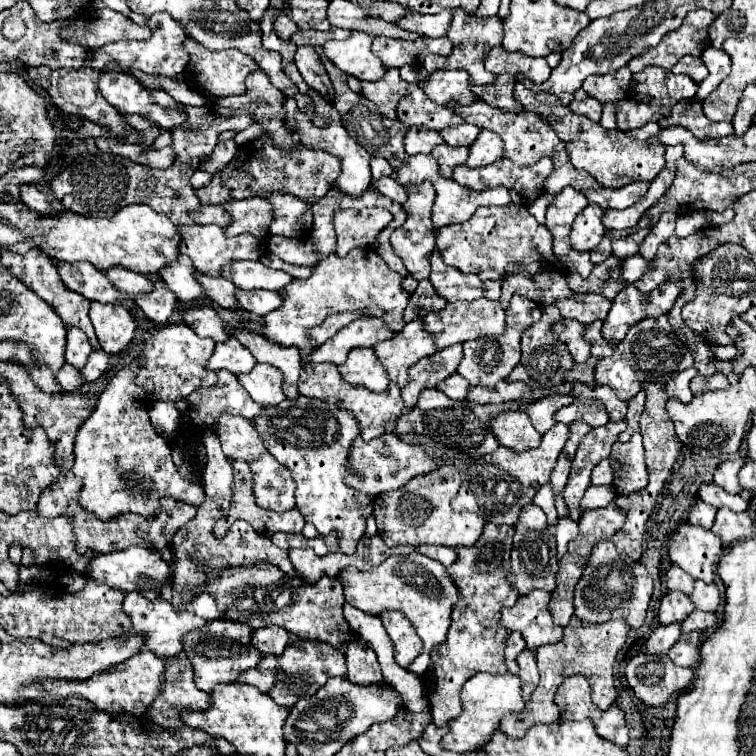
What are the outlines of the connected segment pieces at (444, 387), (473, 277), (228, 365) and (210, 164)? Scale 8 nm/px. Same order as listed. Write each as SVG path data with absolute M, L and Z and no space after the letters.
M453 372L449 378L445 378L443 382L439 382L435 388L441 390L445 396L449 396L453 400L465 400L469 384L465 382L465 378L461 378L457 372Z
M439 254L429 256L431 262L431 274L429 280L435 286L437 294L443 296L447 302L467 300L473 302L483 296L483 282L477 278L477 274L463 274L461 270L455 270L453 266L447 266Z
M229 338L215 346L213 356L207 362L207 370L229 370L233 374L243 374L255 366L253 354L239 344L237 338Z
M219 142L213 150L213 156L209 156L207 160L201 160L201 170L209 172L209 174L215 174L217 170L221 170L227 162L231 162L231 158L235 156L235 150L239 146L233 144L233 142Z

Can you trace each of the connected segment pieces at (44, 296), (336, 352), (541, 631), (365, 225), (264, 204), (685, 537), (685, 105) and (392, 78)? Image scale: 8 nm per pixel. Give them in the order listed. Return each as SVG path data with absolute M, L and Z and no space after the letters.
M35 248L29 250L27 254L21 254L21 256L17 256L15 252L3 250L3 264L11 270L11 274L15 274L19 280L23 280L23 284L25 284L27 288L31 288L41 300L45 300L53 310L57 310L57 314L63 318L63 322L65 322L67 326L75 326L75 328L83 330L83 332L89 336L89 342L91 342L93 350L101 350L101 346L99 346L99 342L97 342L97 336L95 336L95 330L93 330L93 326L91 326L91 320L89 320L89 316L87 316L87 312L89 312L89 300L83 298L83 296L79 296L79 294L75 294L75 292L71 292L71 290L67 290L67 288L61 284L55 266L51 264L51 260L49 260L45 254L41 254L41 252L35 250Z
M357 318L349 326L341 328L333 338L329 338L319 350L313 350L307 356L307 362L329 362L329 364L343 364L347 354L357 346L373 348L377 342L383 342L387 338L395 336L391 330L383 326L379 318Z
M531 590L527 596L519 596L513 608L501 612L501 626L509 632L519 632L529 650L537 650L543 644L555 644L563 638L563 628L557 626L547 610L551 592Z
M341 208L333 214L333 228L337 236L337 248L333 254L345 256L353 248L369 248L377 234L391 222L391 212L385 208Z
M249 198L249 200L231 200L223 206L231 222L225 228L225 234L239 236L239 234L253 234L259 240L267 238L267 230L271 224L271 206L265 198Z
M683 524L669 538L669 560L683 568L691 578L713 582L721 558L721 538L701 526Z
M695 98L691 100L679 100L671 114L659 120L661 128L667 126L683 126L689 132L693 132L697 138L723 138L733 134L733 124L731 122L711 122L701 108L701 102Z
M387 68L385 76L381 80L377 80L377 82L361 82L361 94L367 100L371 100L379 108L379 112L383 116L387 116L387 118L397 118L397 112L395 112L397 110L397 102L403 98L405 88L407 88L407 82L403 82L399 78L399 68Z

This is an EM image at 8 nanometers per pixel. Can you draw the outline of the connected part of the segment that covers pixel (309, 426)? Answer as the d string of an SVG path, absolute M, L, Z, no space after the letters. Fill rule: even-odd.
M299 396L297 400L283 400L279 406L265 406L253 420L267 450L283 464L297 484L295 502L303 518L311 522L319 534L337 532L339 550L353 554L357 542L365 534L365 520L371 516L373 506L367 506L367 496L343 484L347 476L347 454L351 442L359 436L359 426L349 414L323 400Z

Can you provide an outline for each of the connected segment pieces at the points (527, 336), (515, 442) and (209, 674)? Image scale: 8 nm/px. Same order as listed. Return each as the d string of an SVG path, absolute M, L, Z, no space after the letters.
M547 306L547 308L543 308L543 318L523 332L521 360L519 360L519 366L507 376L507 380L523 382L523 384L529 384L533 388L551 388L551 386L565 380L565 372L573 368L573 358L571 358L567 346L557 342L555 334L551 332L551 326L555 324L555 320L561 320L559 312L553 306Z
M523 410L503 412L491 422L493 434L499 440L499 446L511 448L513 452L523 452L537 448L541 434L531 426L531 420Z
M215 620L183 636L183 652L191 660L195 672L195 686L199 690L209 692L215 684L231 684L241 672L259 664L263 654L259 654L259 650L251 646L251 632L253 628L245 624Z

